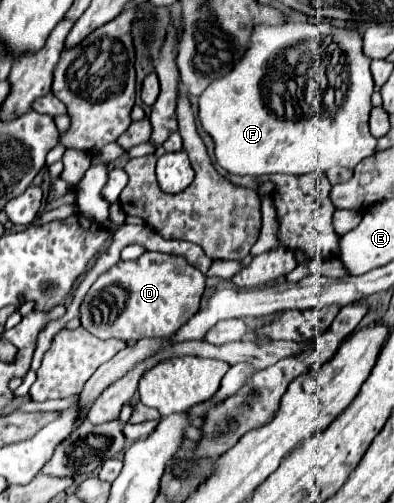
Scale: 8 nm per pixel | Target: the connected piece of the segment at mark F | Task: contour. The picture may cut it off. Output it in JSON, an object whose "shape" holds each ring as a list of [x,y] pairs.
{"shape":[[[287,22],[279,26],[255,26],[251,32],[251,44],[247,52],[243,54],[243,60],[235,64],[235,68],[225,74],[223,78],[209,84],[207,90],[199,96],[199,122],[201,128],[213,138],[215,144],[215,158],[217,164],[235,176],[263,176],[263,174],[309,174],[309,172],[327,172],[333,166],[343,168],[355,168],[363,158],[375,154],[377,140],[371,136],[369,130],[369,116],[373,108],[371,96],[373,94],[373,78],[369,72],[371,60],[363,54],[363,42],[361,34],[357,30],[349,28],[335,28],[329,24],[301,24],[301,22]]]}

